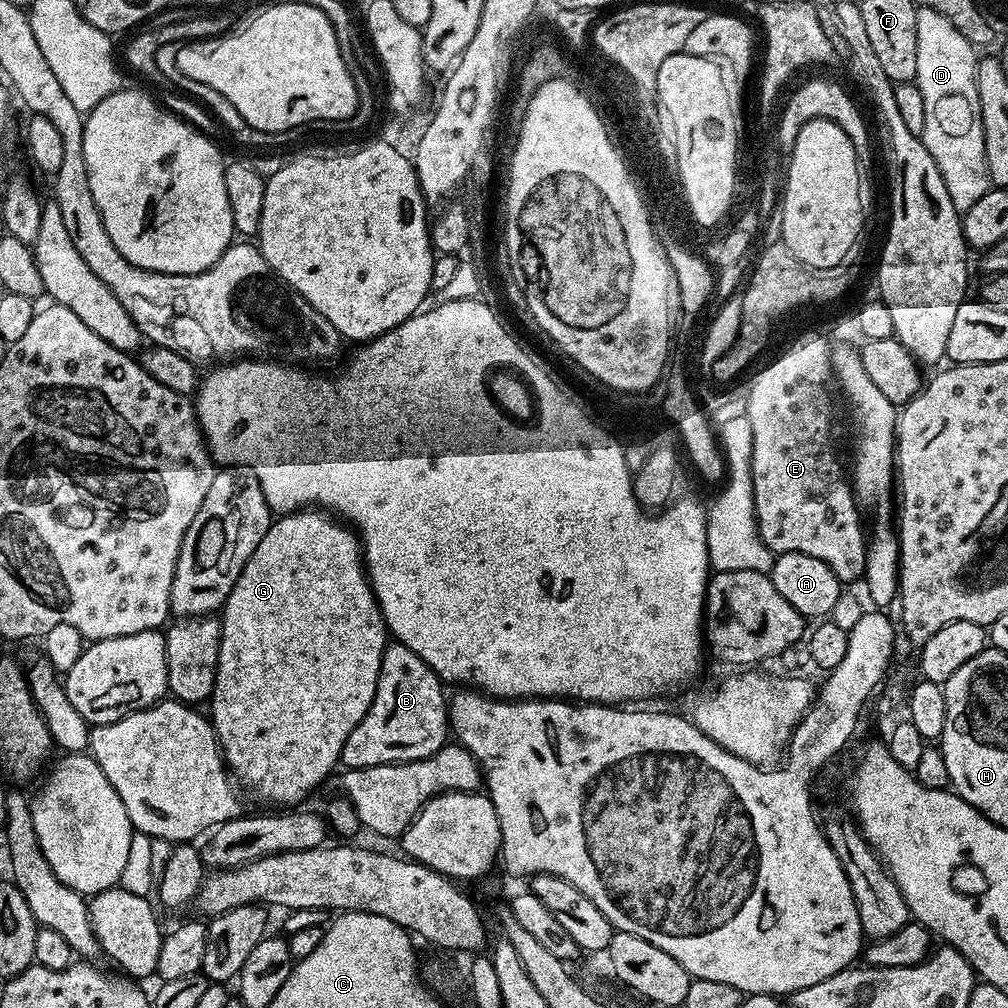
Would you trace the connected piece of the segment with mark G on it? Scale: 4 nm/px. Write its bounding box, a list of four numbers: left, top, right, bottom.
[210,510,390,806]

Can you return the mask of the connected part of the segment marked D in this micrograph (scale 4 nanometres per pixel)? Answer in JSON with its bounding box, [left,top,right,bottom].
[915,7,990,214]

